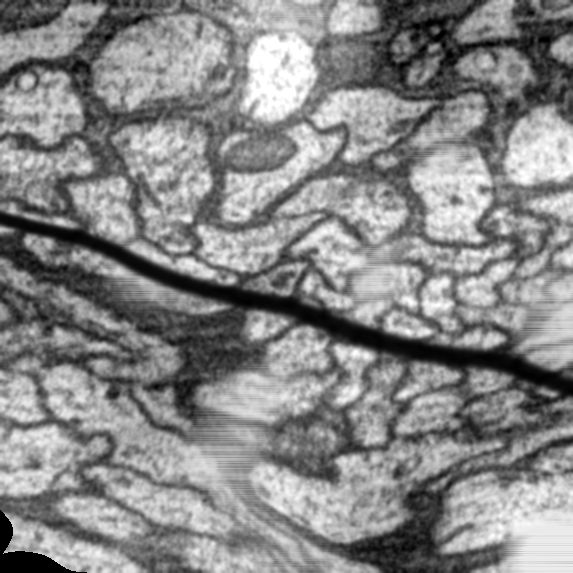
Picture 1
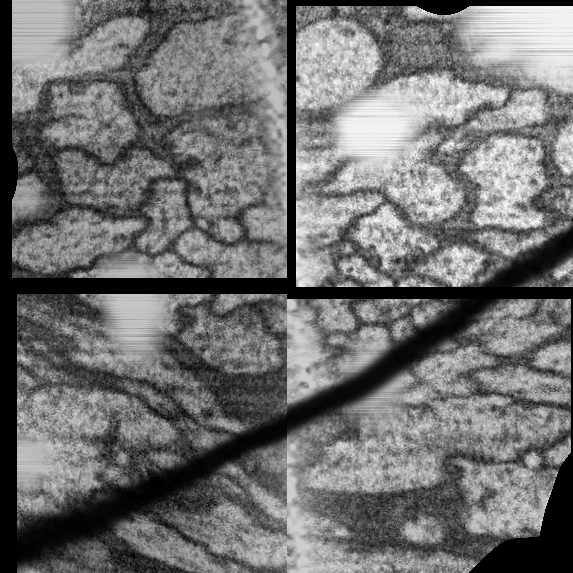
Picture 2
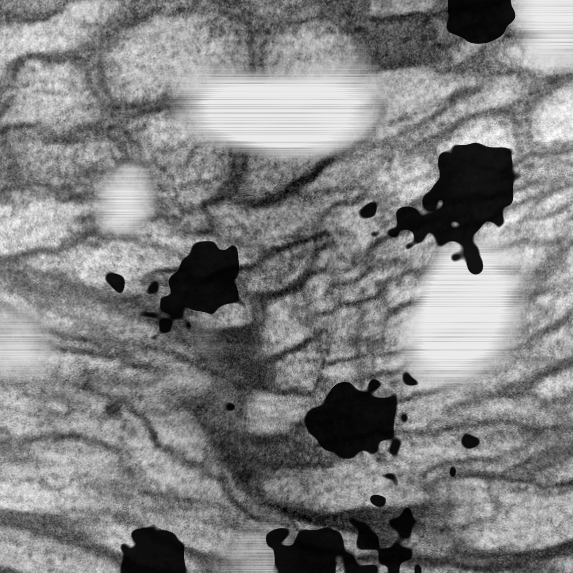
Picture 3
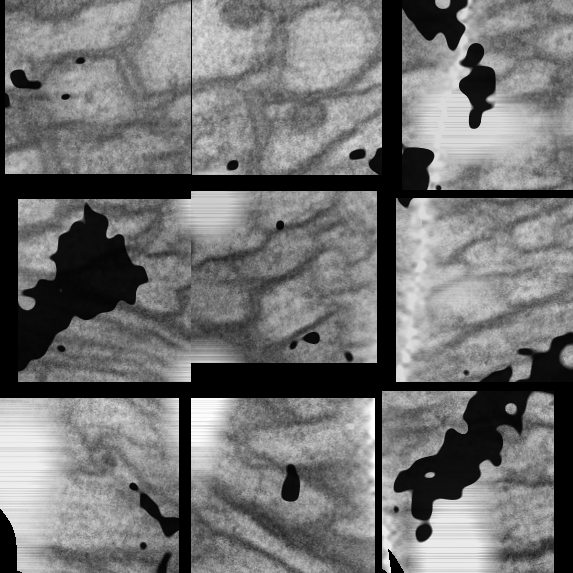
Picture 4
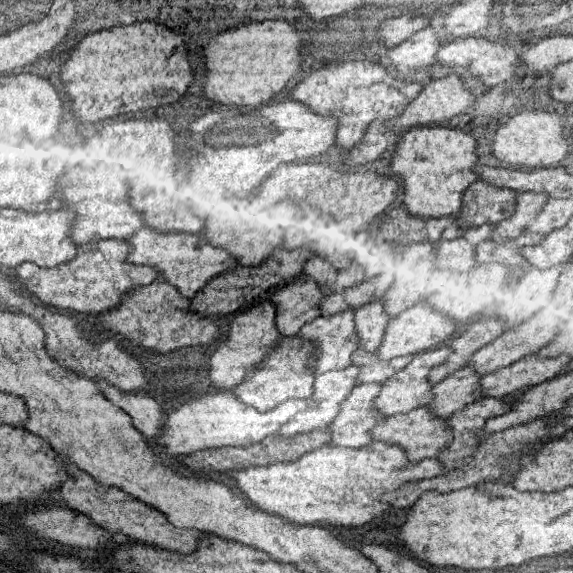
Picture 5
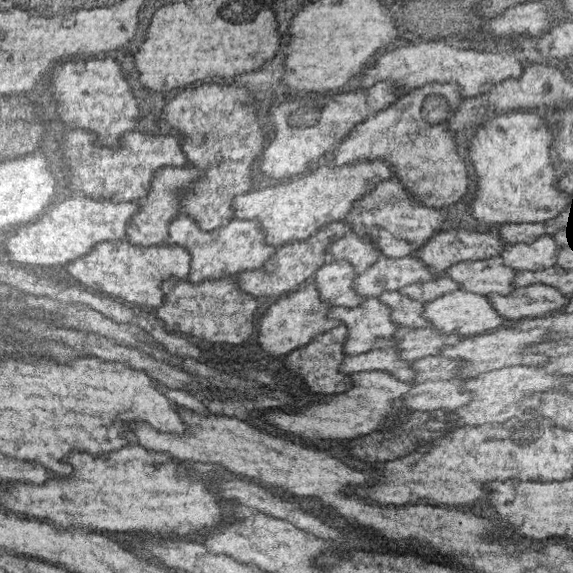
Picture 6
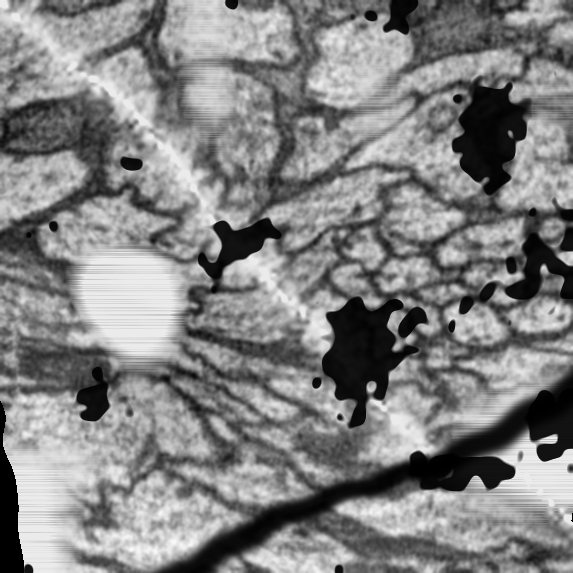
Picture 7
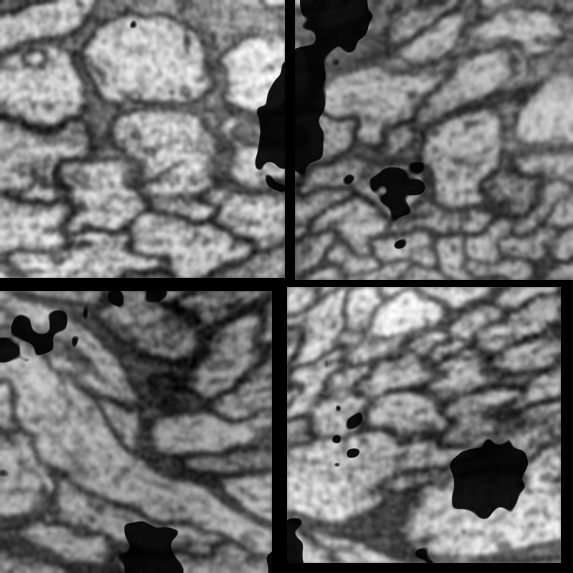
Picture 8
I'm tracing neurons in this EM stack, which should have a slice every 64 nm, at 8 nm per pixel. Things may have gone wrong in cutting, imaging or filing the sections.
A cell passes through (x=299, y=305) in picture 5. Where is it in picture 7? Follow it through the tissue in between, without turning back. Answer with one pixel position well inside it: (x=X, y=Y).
(x=353, y=280)

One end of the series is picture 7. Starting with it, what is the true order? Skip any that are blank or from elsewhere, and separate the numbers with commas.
7, 6, 4, 2, 3, 1, 8, 5

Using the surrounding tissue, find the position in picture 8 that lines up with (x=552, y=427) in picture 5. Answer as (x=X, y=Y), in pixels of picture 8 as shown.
(x=551, y=415)

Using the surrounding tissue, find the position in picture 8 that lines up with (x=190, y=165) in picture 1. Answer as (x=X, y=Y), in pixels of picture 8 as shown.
(x=207, y=141)

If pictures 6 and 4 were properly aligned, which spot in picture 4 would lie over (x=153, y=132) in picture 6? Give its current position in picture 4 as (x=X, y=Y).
(x=163, y=122)

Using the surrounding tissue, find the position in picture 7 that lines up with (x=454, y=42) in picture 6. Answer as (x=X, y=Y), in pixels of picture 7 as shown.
(x=455, y=53)

